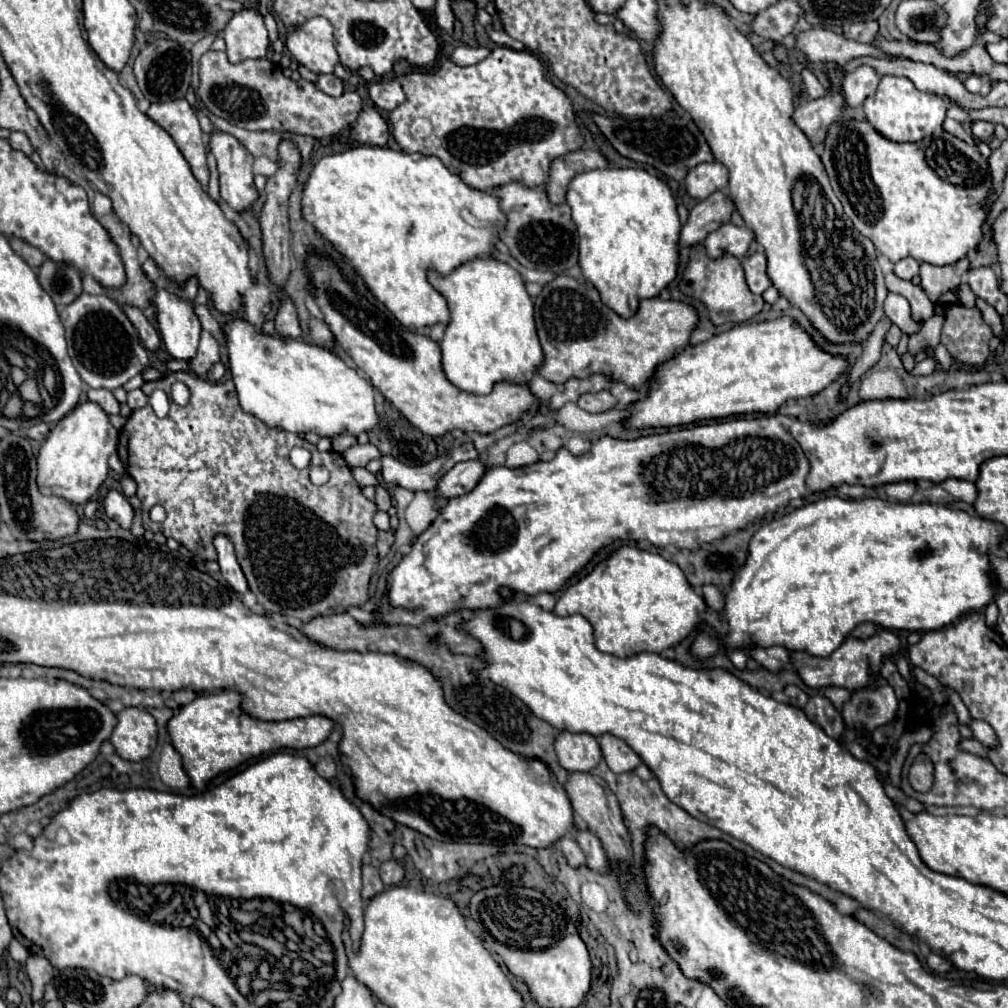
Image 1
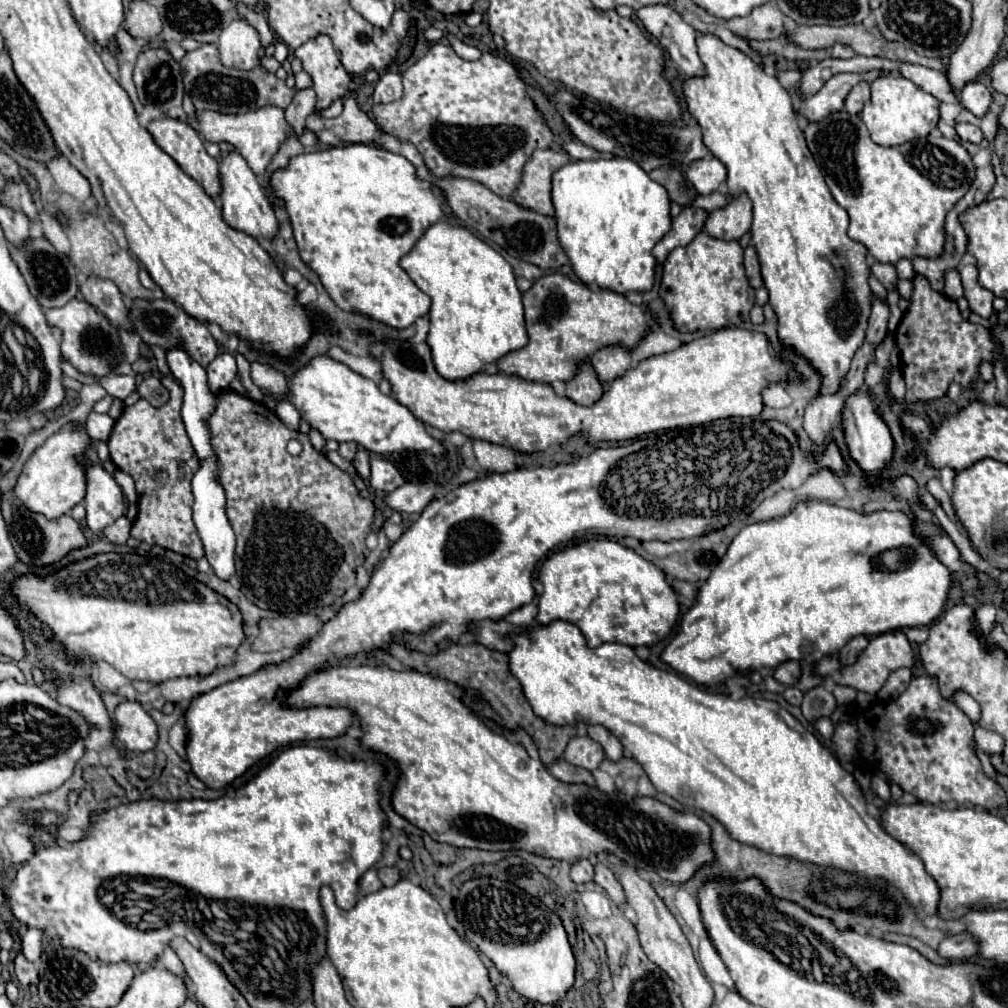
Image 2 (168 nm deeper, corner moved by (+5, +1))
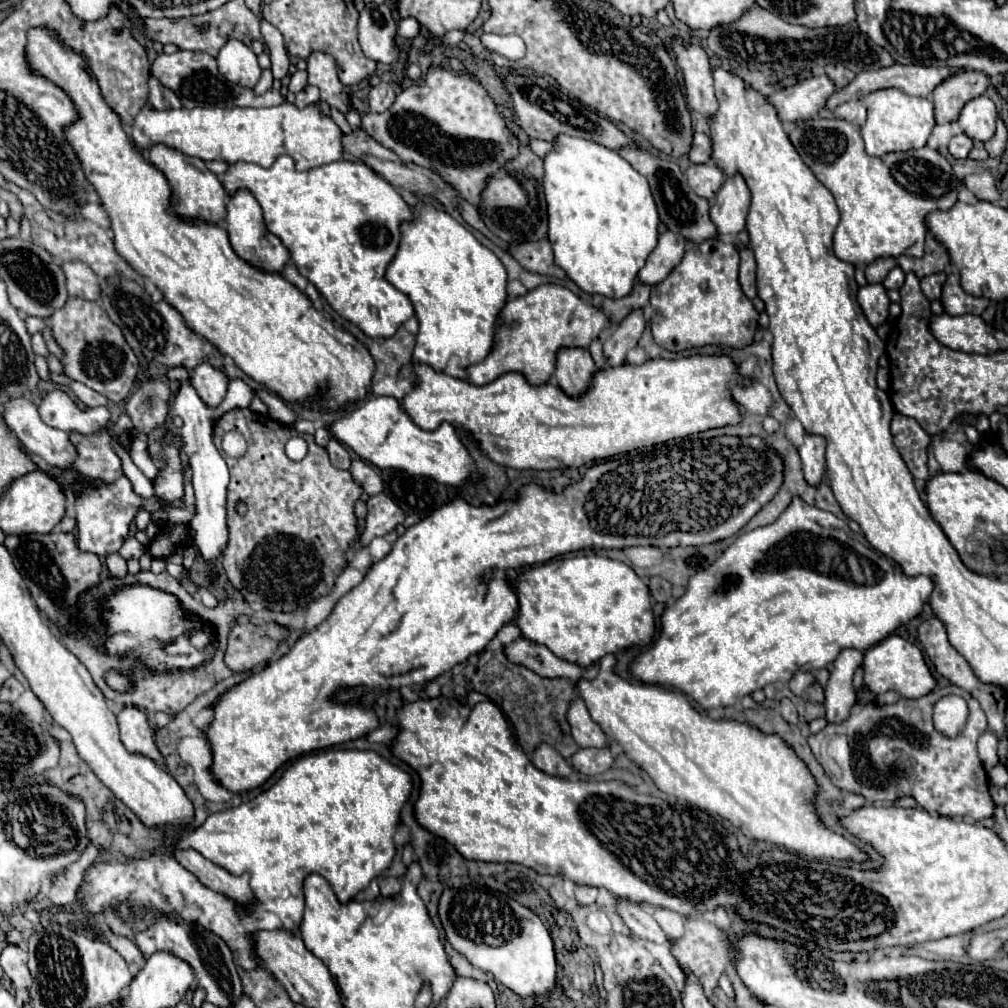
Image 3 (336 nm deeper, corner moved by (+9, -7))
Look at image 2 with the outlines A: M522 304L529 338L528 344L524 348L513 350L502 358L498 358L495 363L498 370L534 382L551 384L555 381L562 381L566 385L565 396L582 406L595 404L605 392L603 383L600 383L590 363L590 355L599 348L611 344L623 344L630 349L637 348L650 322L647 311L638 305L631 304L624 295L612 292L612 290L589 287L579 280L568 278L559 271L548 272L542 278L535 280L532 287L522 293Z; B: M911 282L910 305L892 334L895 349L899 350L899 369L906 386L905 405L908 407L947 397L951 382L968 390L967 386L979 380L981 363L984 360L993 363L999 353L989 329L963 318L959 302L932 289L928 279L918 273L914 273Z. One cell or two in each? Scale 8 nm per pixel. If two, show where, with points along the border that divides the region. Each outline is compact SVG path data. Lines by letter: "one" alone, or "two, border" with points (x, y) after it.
A: two, border (588, 359), (580, 361), (577, 364), (575, 374), (564, 382)
B: one

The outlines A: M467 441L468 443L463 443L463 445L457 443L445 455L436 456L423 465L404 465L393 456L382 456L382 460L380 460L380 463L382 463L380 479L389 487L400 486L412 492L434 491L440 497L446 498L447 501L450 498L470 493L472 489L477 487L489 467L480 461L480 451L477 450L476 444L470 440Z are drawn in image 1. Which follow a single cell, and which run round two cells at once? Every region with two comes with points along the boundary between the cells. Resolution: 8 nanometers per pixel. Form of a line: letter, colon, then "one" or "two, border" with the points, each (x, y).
A: two, border (478, 458), (457, 462), (438, 481), (433, 490)

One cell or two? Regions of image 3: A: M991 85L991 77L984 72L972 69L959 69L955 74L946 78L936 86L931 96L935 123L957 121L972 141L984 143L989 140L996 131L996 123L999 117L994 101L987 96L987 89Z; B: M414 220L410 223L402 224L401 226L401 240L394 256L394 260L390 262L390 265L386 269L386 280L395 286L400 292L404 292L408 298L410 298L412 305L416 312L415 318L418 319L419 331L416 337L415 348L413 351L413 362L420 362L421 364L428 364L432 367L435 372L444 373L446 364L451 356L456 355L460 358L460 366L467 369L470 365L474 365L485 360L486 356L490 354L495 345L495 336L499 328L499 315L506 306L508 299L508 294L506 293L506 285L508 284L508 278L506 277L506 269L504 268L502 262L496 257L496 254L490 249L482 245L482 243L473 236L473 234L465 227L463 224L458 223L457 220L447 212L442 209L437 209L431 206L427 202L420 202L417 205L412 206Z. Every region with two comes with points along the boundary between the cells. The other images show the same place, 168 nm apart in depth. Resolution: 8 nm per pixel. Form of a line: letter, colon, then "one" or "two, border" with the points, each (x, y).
A: two, border (985, 94), (977, 95), (970, 99), (961, 108), (957, 121)
B: one

